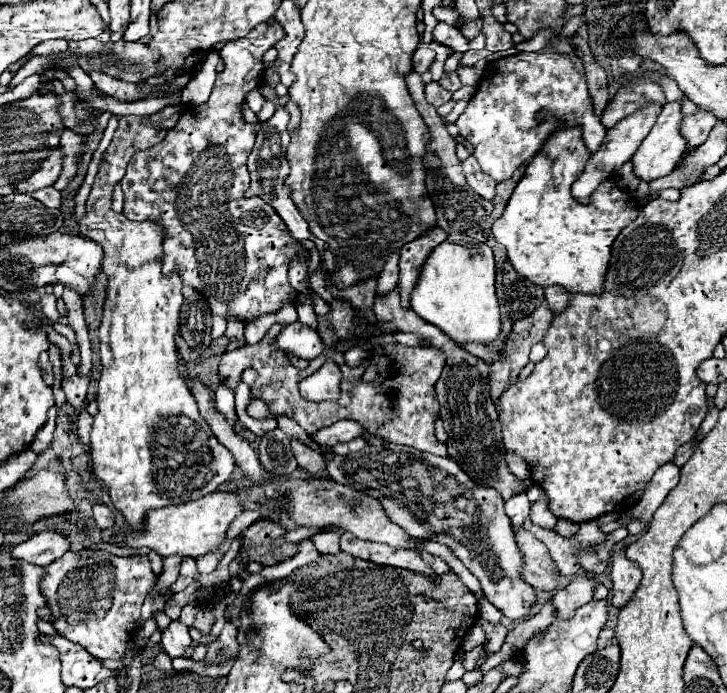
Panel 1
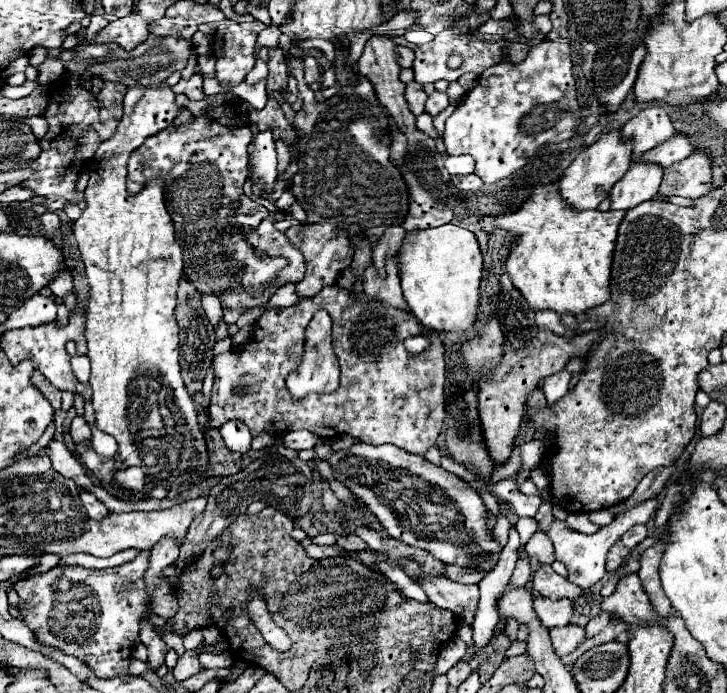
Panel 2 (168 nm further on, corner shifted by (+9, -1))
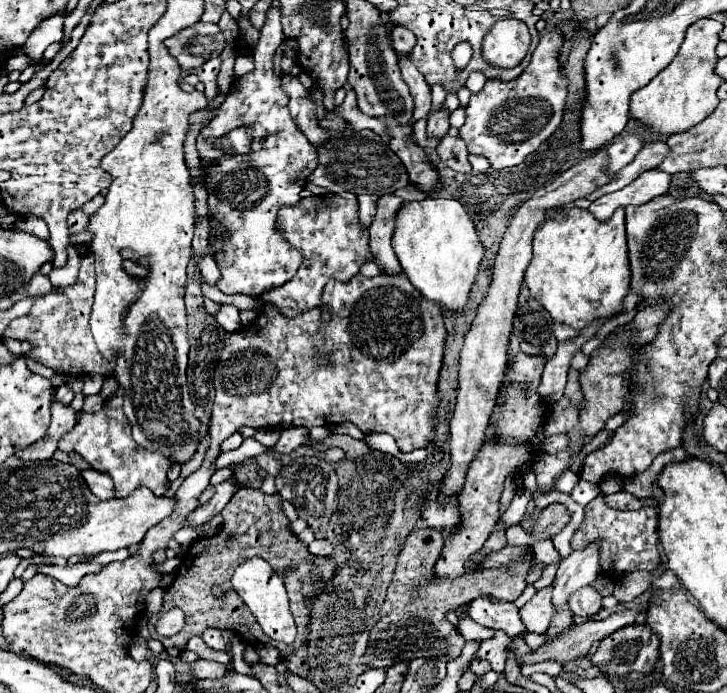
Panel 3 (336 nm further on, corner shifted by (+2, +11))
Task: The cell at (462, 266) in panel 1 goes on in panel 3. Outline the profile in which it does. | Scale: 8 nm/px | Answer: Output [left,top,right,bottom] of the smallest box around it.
[393,196,485,310]

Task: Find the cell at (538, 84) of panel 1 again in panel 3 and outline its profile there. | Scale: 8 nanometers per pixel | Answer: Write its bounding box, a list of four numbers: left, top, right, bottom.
[459,28,569,170]

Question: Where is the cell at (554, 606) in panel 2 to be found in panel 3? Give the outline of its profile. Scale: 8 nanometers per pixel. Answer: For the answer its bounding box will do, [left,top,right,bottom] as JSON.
[519,586,557,634]

